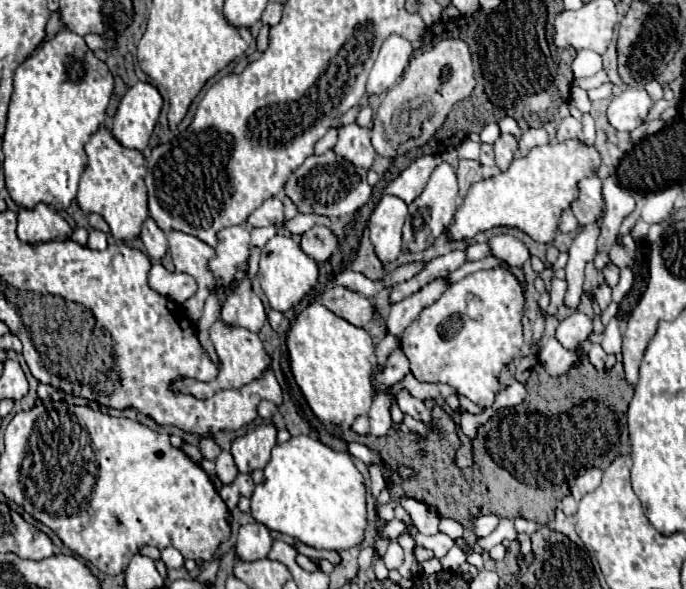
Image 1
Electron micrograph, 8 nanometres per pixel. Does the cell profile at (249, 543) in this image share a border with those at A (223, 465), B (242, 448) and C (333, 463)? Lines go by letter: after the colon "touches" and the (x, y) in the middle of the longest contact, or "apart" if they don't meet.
A: apart
B: apart
C: touches (264, 524)

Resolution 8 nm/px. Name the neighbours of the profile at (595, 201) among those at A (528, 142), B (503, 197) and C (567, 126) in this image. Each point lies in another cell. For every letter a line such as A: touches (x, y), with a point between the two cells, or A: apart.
A: apart
B: touches (576, 187)
C: apart

